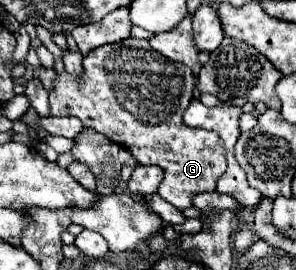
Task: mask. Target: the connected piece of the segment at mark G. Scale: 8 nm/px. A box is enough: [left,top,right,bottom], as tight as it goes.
[50,38,226,210]

